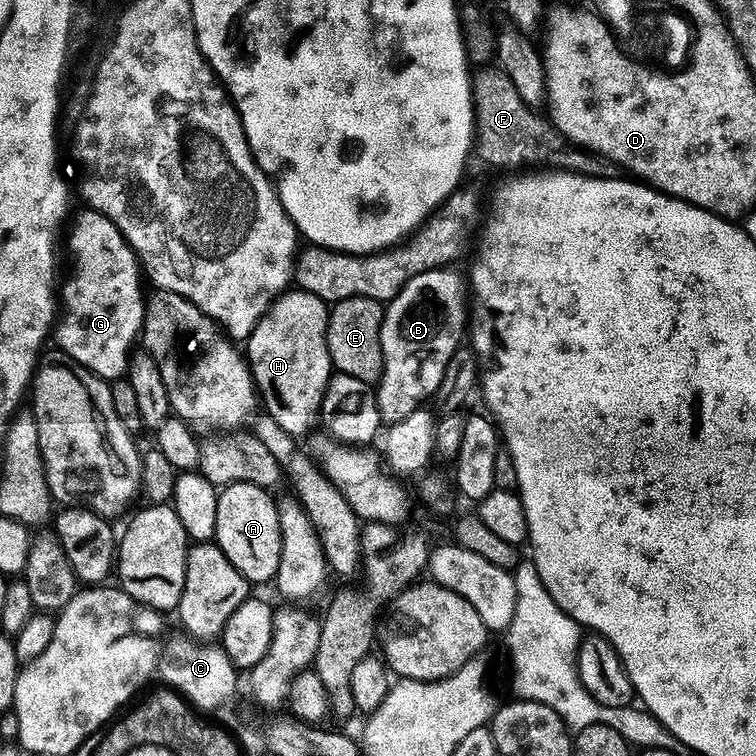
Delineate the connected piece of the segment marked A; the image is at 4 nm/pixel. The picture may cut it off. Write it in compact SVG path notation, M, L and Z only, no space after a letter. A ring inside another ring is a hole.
M250 482L225 484L219 489L216 501L216 535L214 542L234 562L238 570L248 579L249 585L264 584L273 579L278 570L278 558L282 554L282 534L278 522L277 501L267 488L259 488Z

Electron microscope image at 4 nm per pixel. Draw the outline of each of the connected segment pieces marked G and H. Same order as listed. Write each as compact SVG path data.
M87 206L81 207L81 212L76 216L76 225L72 228L72 252L76 255L76 269L72 272L72 277L64 284L64 289L59 289L58 296L64 299L64 317L57 319L54 324L54 340L56 336L56 344L61 353L71 358L74 362L78 362L82 366L86 366L86 370L90 370L96 376L101 376L103 380L113 381L119 380L127 373L128 358L130 351L133 349L132 343L137 343L138 337L141 335L144 326L144 301L146 294L144 290L140 290L140 280L142 281L142 269L136 252L125 242L124 236L114 226L114 222L110 222L110 218L106 218L101 212L95 212L93 208Z
M288 290L276 297L264 311L264 316L254 326L246 341L246 359L252 371L259 399L264 400L263 411L289 435L298 438L317 419L320 403L326 394L328 380L333 374L332 359L328 353L326 334L328 333L329 305L313 292Z

